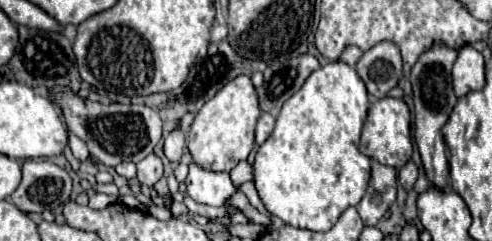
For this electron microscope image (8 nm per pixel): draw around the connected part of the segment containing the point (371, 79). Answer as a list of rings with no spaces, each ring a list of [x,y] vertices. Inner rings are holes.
[[[379,42],[363,52],[355,70],[371,96],[385,98],[401,78],[401,52],[393,42]]]

